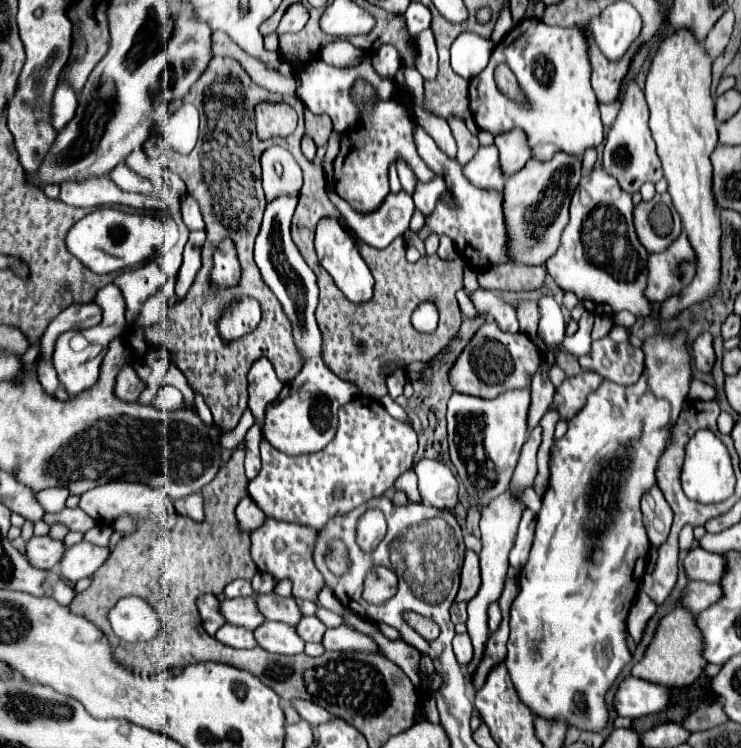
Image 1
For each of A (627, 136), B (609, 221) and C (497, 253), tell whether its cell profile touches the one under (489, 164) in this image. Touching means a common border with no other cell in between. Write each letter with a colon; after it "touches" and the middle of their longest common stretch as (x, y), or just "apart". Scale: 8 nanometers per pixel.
A: apart
B: apart
C: touches (474, 185)

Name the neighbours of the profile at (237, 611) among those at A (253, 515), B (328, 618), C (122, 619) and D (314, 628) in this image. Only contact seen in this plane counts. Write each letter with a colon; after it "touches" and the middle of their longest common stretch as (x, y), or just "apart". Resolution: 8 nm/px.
A: apart
B: apart
C: apart
D: apart

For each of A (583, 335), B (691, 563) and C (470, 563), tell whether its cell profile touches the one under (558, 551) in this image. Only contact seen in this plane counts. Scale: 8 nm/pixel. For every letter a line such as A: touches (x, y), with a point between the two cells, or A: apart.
A: apart
B: apart
C: apart

